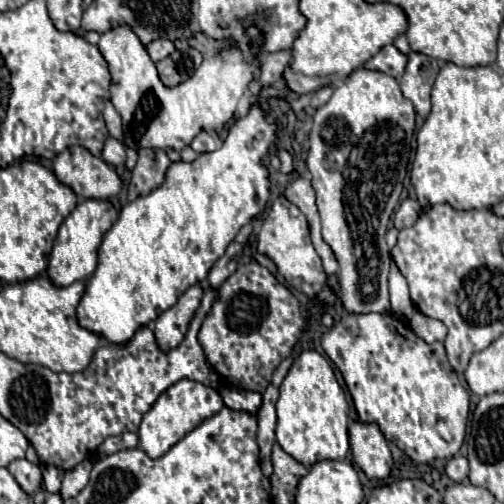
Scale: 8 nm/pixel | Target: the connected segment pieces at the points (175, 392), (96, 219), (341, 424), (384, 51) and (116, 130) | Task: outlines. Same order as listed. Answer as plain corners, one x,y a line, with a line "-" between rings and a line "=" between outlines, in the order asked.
178,381
172,387
168,387
158,399
156,403
144,413
142,423
138,427
138,439
140,439
140,447
144,449
144,453
152,459
162,457
174,443
178,443
186,433
190,433
196,425
200,425
206,417
212,417
214,413
218,413
218,409
222,409
222,397
218,395
218,391
214,391
212,387
206,387
202,383
196,381
=
82,199
74,211
62,221
58,229
58,237
54,241
54,249
50,253
48,263
48,275
58,285
72,285
74,281
88,279
96,269
96,253
102,243
104,233
114,225
118,219
118,211
110,201
98,201
98,199
=
314,349
300,351
278,391
276,441
280,447
306,467
326,459
344,459
350,449
346,429
348,403
342,387
334,377
330,361
=
386,45
364,63
364,69
380,71
398,79
402,77
402,69
406,69
406,55
402,55
394,45
=
108,101
106,103
106,109
104,109
104,121
106,121
106,127
108,127
108,133
118,139
118,141
124,141
122,137
122,121
120,121
120,115
116,113
114,105

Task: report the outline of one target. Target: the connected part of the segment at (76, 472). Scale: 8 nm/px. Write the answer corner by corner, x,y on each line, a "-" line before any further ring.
86,459
86,461
82,461
80,465
76,465
74,469
66,471
64,481
62,481
62,489
60,489
62,499
76,497
76,495
86,487
88,477
90,477
90,469
92,469
92,461

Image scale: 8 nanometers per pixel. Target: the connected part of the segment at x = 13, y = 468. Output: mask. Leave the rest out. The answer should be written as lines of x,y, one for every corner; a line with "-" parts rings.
16,459
8,465
8,471
14,475
14,479
18,481
18,485
32,497
40,485
42,485
42,473
40,467
26,461
26,459

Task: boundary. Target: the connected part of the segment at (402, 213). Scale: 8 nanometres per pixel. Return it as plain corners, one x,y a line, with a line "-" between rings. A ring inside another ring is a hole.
404,199
398,209
394,211
394,227
400,231
400,229
406,229
406,227
412,227
418,217
422,213
422,207
418,205
418,201
414,199

